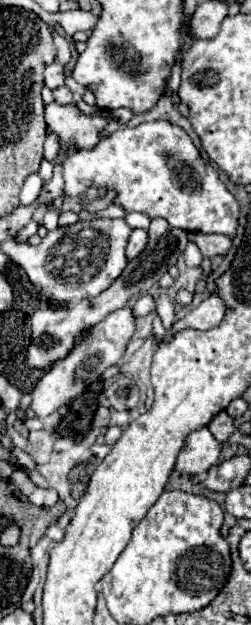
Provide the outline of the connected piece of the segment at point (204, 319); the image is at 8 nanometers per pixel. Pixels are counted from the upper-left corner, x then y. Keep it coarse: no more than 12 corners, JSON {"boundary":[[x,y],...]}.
{"boundary":[[217,294],[207,296],[165,334],[183,328],[211,330],[229,308]]}

